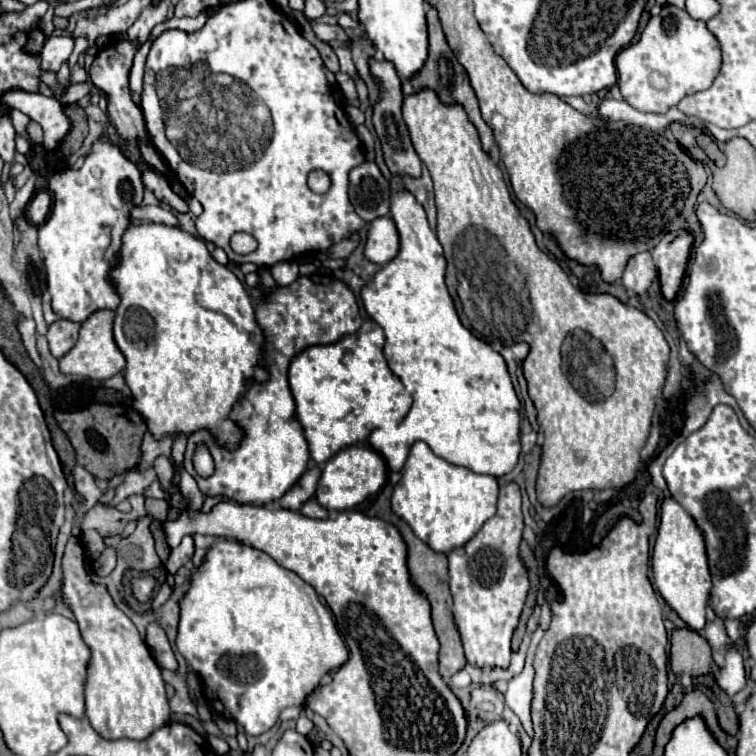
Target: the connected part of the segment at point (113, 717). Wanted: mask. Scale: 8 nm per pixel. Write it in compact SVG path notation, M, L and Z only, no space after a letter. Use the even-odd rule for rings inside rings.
M71 537L67 543L63 575L63 601L73 609L81 635L93 651L87 669L85 715L93 729L105 739L143 741L171 719L161 669L153 661L133 621L113 605L107 589L89 581L91 567L83 559L83 547L77 537Z

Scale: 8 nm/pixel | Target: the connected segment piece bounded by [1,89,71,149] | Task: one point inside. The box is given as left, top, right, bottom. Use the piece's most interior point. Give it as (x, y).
(47, 111)

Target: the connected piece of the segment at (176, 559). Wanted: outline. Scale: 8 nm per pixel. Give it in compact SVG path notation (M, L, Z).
M187 535L187 537L181 541L181 545L171 551L171 555L169 555L166 561L167 572L177 573L179 567L183 567L187 561L191 561L193 553L195 553L195 543L193 543L193 537Z

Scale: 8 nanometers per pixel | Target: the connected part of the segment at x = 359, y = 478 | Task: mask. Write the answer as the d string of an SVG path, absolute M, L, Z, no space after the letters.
M351 445L329 459L321 471L315 501L329 511L345 511L363 503L369 495L375 495L387 479L387 467L379 453L366 445Z

